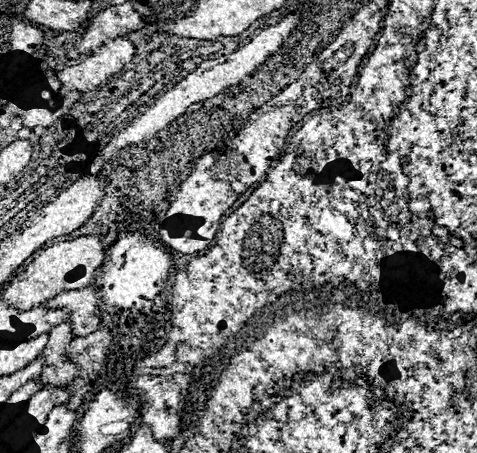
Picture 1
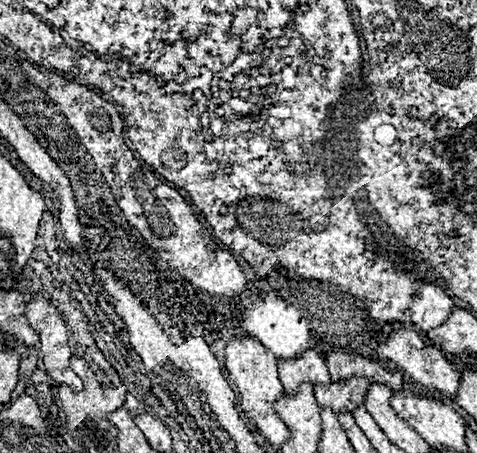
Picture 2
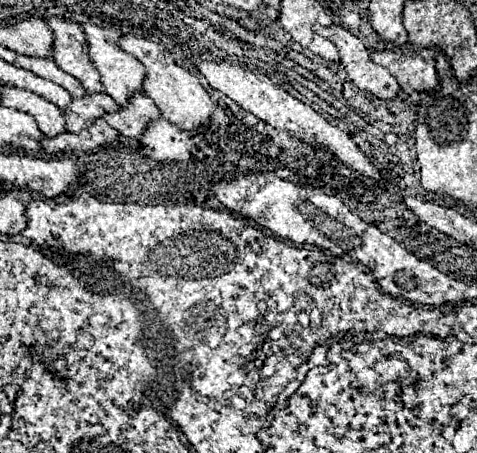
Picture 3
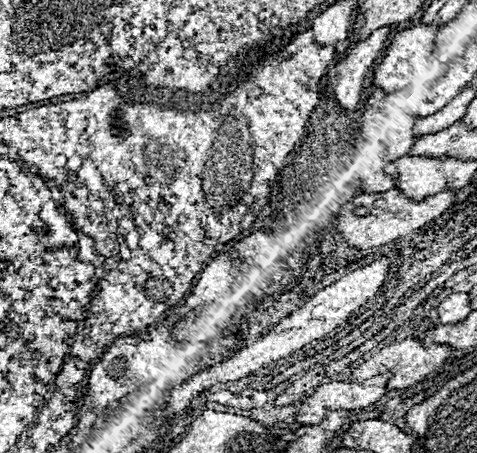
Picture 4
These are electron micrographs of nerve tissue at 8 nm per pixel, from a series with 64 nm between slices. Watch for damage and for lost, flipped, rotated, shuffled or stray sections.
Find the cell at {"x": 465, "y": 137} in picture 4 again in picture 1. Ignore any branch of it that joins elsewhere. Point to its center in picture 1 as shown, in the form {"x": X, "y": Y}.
{"x": 3, "y": 359}

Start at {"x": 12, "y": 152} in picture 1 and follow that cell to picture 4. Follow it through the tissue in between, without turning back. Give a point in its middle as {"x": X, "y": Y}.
{"x": 453, "y": 308}

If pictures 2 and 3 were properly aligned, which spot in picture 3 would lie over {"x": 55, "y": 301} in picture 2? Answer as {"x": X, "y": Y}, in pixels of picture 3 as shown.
{"x": 369, "y": 94}

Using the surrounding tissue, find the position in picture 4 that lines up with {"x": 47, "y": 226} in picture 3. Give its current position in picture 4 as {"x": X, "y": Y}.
{"x": 308, "y": 54}

